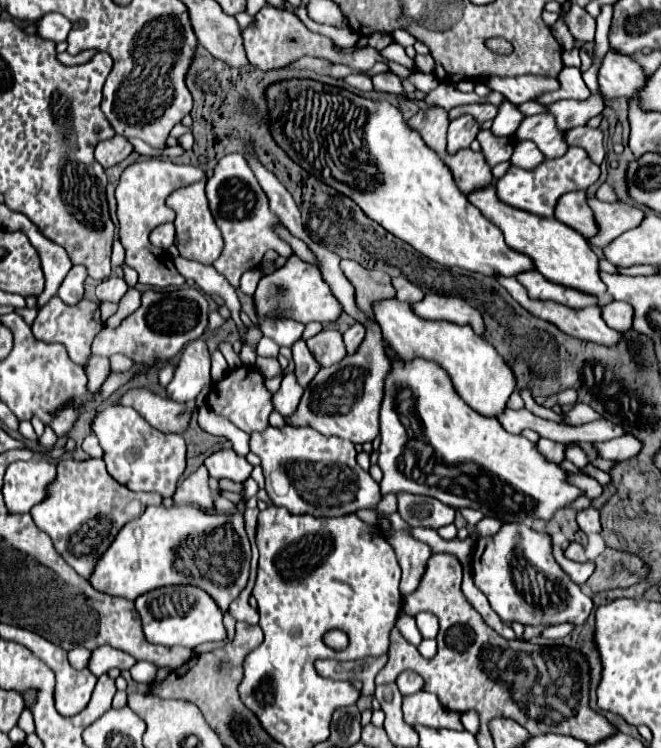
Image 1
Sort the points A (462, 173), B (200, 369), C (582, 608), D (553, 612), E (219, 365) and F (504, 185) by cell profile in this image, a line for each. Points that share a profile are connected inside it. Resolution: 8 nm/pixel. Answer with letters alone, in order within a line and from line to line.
A
B
C D
E
F

